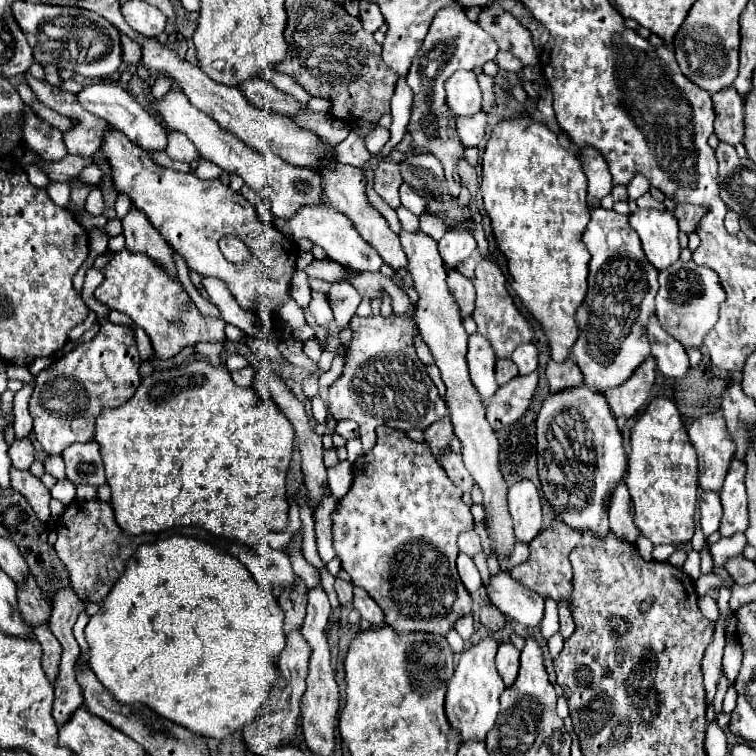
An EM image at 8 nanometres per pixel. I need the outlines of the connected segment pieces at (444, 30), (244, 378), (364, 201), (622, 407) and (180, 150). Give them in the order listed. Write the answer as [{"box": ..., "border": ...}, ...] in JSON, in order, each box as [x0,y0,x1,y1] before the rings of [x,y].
[{"box":[407,5,499,197],"border":[[[451,5],[445,9],[439,9],[433,17],[433,23],[429,27],[427,37],[423,39],[421,49],[413,57],[407,83],[415,93],[413,99],[413,111],[411,111],[411,121],[407,125],[409,133],[413,135],[415,145],[427,149],[429,153],[437,155],[437,159],[443,163],[445,169],[445,179],[447,179],[447,191],[451,197],[459,195],[459,175],[457,175],[457,157],[465,151],[457,139],[455,131],[455,117],[447,117],[445,109],[445,99],[443,99],[443,83],[445,77],[451,77],[459,69],[475,69],[483,67],[487,61],[493,61],[497,55],[499,47],[495,39],[483,31],[477,23],[469,21],[465,15],[465,7],[461,5]]]},{"box":[231,367,255,387],"border":[[[245,367],[245,369],[241,369],[241,371],[231,371],[231,379],[233,379],[239,387],[253,387],[255,369],[253,369],[253,367]]]},{"box":[321,159,407,271],"border":[[[327,159],[325,161],[325,169],[321,169],[321,177],[323,177],[323,189],[325,189],[327,197],[329,197],[329,203],[337,211],[345,213],[353,221],[357,233],[361,233],[361,237],[365,241],[369,241],[369,245],[373,245],[377,249],[377,253],[383,257],[383,261],[387,265],[391,265],[395,271],[399,271],[401,267],[407,267],[407,257],[405,257],[405,251],[401,249],[399,237],[389,229],[387,221],[379,215],[379,211],[375,211],[371,207],[371,203],[369,203],[369,199],[365,195],[365,177],[363,177],[363,171],[349,169],[345,165],[339,165],[337,161],[329,161]]]},{"box":[607,359,655,419],"border":[[[647,359],[641,365],[641,369],[637,369],[637,373],[629,377],[629,381],[625,381],[625,385],[619,385],[617,389],[613,389],[613,393],[609,393],[607,405],[611,413],[617,419],[635,417],[641,405],[647,401],[653,381],[655,381],[655,365],[653,359]]]},{"box":[167,133,201,163],"border":[[[169,133],[167,155],[175,161],[185,161],[185,163],[193,163],[193,161],[201,159],[201,153],[183,133]]]}]

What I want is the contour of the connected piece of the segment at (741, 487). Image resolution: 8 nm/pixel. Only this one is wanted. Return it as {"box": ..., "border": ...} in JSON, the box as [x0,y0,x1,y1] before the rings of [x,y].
{"box":[719,459,747,537],"border":[[[733,459],[725,485],[721,489],[721,505],[723,505],[723,517],[719,533],[721,537],[731,537],[737,531],[747,529],[747,493],[745,493],[745,463],[739,459]]]}

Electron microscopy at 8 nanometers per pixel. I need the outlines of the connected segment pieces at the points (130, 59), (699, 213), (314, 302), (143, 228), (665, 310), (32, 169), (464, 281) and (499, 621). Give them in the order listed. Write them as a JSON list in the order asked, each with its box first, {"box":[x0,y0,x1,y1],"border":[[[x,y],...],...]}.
[{"box":[121,33,141,63],"border":[[[125,33],[121,35],[121,49],[123,49],[123,61],[125,63],[137,63],[141,59],[141,47],[137,41],[133,41],[131,37],[127,37]]]},{"box":[673,203,705,235],"border":[[[685,203],[685,205],[677,205],[675,211],[673,211],[673,215],[677,215],[675,219],[679,221],[679,229],[689,235],[689,233],[695,231],[697,223],[705,215],[705,209],[703,207],[697,207],[697,205],[687,205]]]},{"box":[309,291,333,327],"border":[[[311,291],[311,305],[309,305],[309,309],[311,309],[311,313],[313,313],[313,317],[317,319],[317,323],[321,325],[321,327],[325,327],[327,323],[331,323],[333,321],[333,313],[331,313],[331,307],[329,307],[329,301],[327,301],[327,295],[323,293],[323,291]]]},{"box":[121,209,179,281],"border":[[[131,209],[121,223],[123,223],[123,235],[125,235],[127,249],[133,253],[149,255],[171,279],[177,281],[179,275],[177,275],[173,251],[169,249],[169,245],[165,245],[165,239],[153,229],[147,217],[141,211]]]},{"box":[655,261,725,347],"border":[[[677,261],[669,269],[659,271],[659,293],[655,297],[655,313],[665,331],[669,331],[683,347],[699,347],[705,333],[717,323],[717,309],[725,299],[717,273],[711,269],[693,265],[693,261]]]},{"box":[25,164,50,188],"border":[[[31,164],[25,166],[25,172],[28,175],[29,182],[38,188],[44,188],[48,186],[50,179],[46,176],[45,173],[41,169],[39,169],[36,165]]]},{"box":[447,269,475,317],"border":[[[449,269],[447,271],[447,287],[461,309],[461,317],[471,317],[471,313],[475,309],[475,289],[473,289],[471,279],[463,277],[455,269]]]},{"box":[479,605,507,633],"border":[[[485,605],[485,607],[479,609],[479,621],[481,621],[481,625],[483,625],[487,631],[491,631],[491,633],[495,633],[495,631],[499,631],[499,629],[503,629],[503,627],[507,625],[505,615],[501,615],[501,613],[499,613],[497,609],[493,609],[491,605]]]}]

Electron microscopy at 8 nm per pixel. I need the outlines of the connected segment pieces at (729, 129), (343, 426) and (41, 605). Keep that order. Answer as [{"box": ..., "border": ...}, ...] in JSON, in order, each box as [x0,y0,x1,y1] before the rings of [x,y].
[{"box":[712,87,743,145],"border":[[[734,87],[712,95],[715,113],[715,135],[719,141],[737,145],[743,137],[743,99]]]},{"box":[335,421,359,441],"border":[[[339,421],[335,431],[337,431],[343,439],[347,439],[347,441],[359,437],[359,433],[357,433],[357,423],[353,423],[353,421]]]},{"box":[17,575,49,629],"border":[[[27,575],[21,585],[17,585],[17,603],[21,609],[23,619],[33,629],[35,625],[49,621],[49,601],[41,597],[41,589],[37,589],[37,583],[33,575]]]}]

